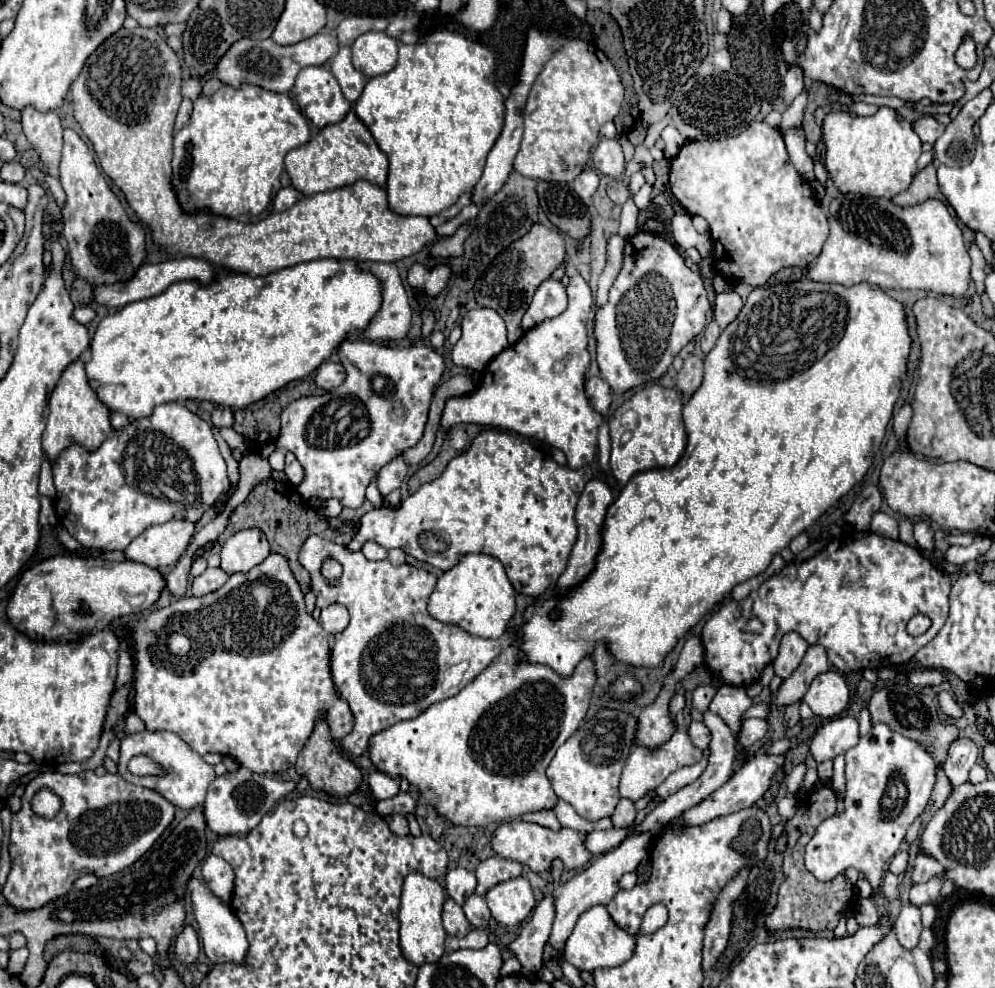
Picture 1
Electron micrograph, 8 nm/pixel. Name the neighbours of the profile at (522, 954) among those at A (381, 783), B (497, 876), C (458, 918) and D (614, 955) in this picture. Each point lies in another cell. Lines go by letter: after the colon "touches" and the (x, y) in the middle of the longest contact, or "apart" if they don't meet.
A: apart
B: apart
C: apart
D: touches (542, 952)

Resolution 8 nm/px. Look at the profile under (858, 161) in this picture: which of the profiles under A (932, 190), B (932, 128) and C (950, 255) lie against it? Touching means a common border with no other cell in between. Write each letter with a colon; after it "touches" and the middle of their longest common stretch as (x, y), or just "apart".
A: touches (907, 188)
B: touches (916, 132)
C: touches (866, 196)

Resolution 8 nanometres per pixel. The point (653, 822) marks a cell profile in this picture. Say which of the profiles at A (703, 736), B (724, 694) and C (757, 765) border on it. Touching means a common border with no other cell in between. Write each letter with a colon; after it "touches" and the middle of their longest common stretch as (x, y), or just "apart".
A: touches (709, 733)
B: touches (723, 720)
C: touches (706, 797)

